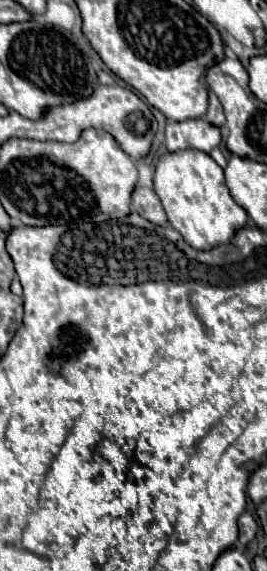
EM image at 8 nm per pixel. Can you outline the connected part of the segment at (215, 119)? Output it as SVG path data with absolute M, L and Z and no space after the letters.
M210 92L210 106L208 106L206 122L212 124L212 126L218 126L218 128L224 128L224 124L226 124L226 118L224 118L224 112L222 112L222 104L216 98L214 92Z

